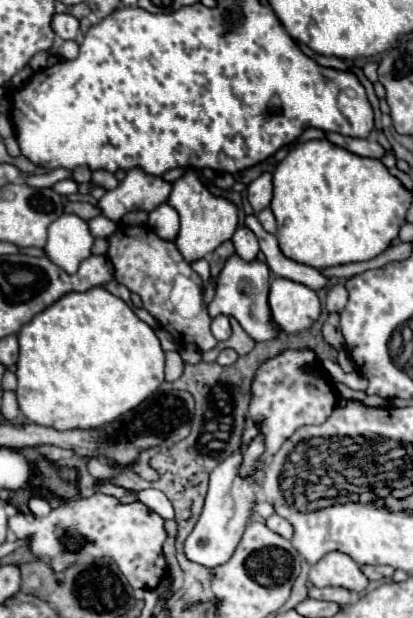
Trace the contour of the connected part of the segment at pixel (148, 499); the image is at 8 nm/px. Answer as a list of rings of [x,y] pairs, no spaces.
[[[146,489],[146,491],[138,491],[136,495],[140,497],[140,501],[146,507],[150,507],[152,511],[156,511],[164,521],[174,518],[174,511],[172,511],[172,507],[170,507],[170,503],[168,503],[168,499],[166,499],[166,495],[162,491],[158,491],[158,489]]]

